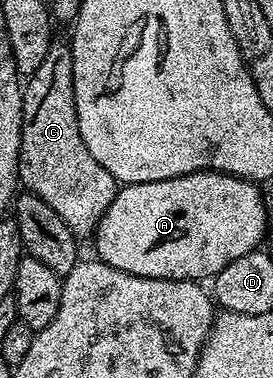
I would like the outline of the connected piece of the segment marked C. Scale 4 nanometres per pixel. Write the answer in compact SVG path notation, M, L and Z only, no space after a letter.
M51 43L44 62L40 62L40 70L25 81L18 174L21 183L48 202L48 206L64 218L68 230L72 230L78 238L93 237L100 218L104 218L119 190L120 185L114 175L104 170L92 154L88 154L88 146L84 146L84 138L80 138L69 43Z

